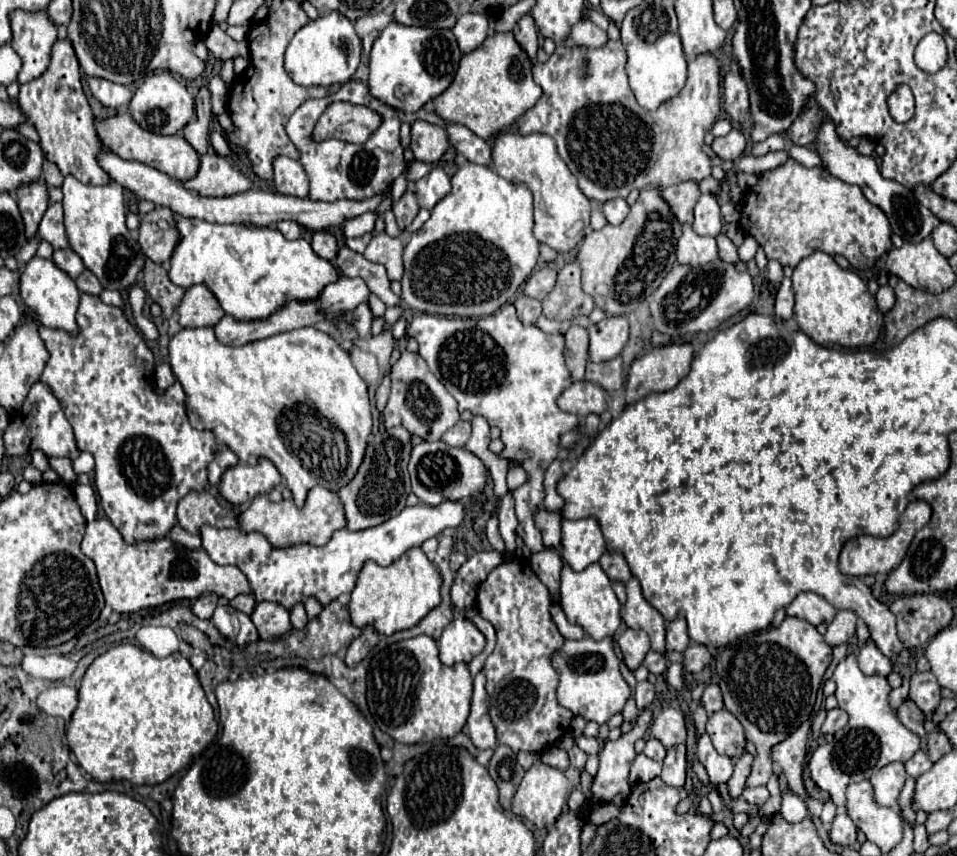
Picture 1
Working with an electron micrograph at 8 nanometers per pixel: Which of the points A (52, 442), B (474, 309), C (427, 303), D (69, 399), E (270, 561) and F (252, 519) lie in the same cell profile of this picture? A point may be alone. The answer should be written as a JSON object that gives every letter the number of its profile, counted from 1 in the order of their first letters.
{"A":1,"B":2,"C":2,"D":3,"E":4,"F":5}

